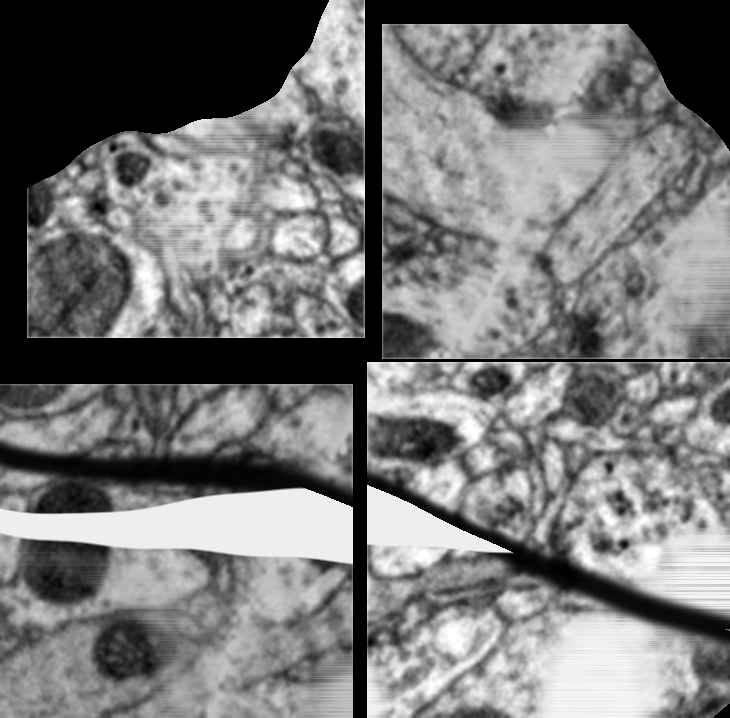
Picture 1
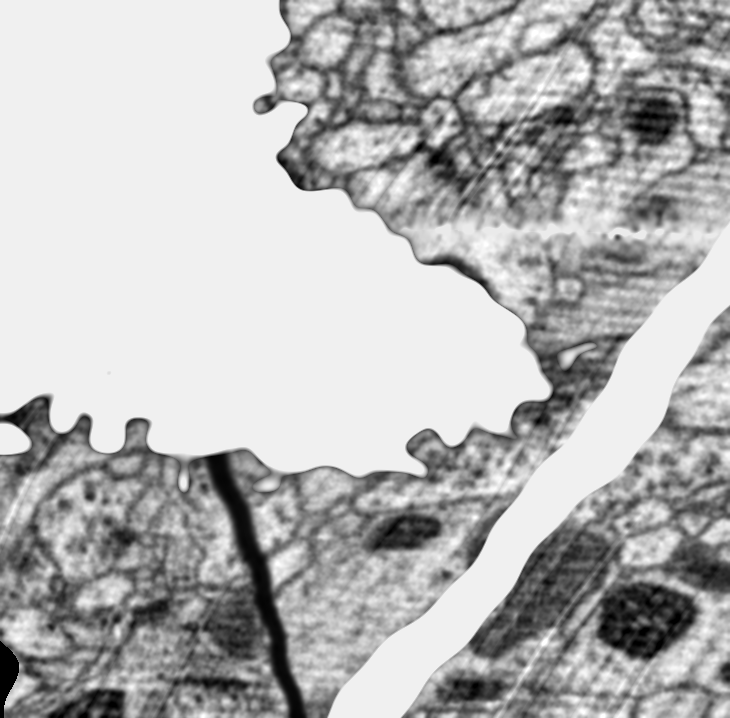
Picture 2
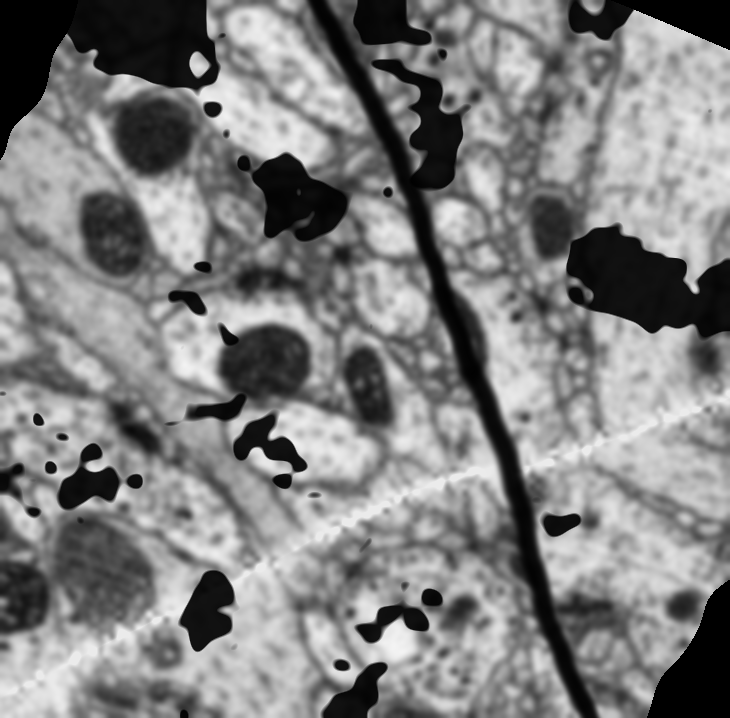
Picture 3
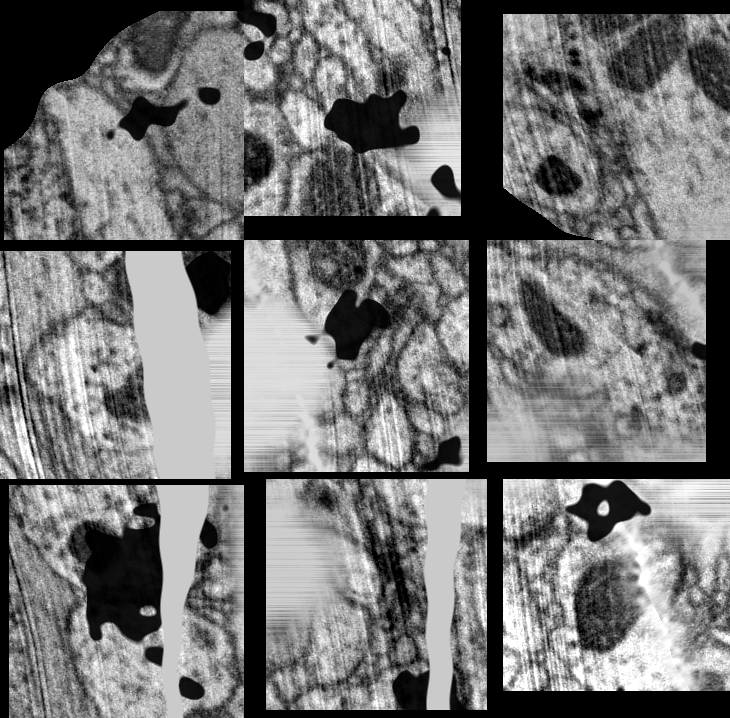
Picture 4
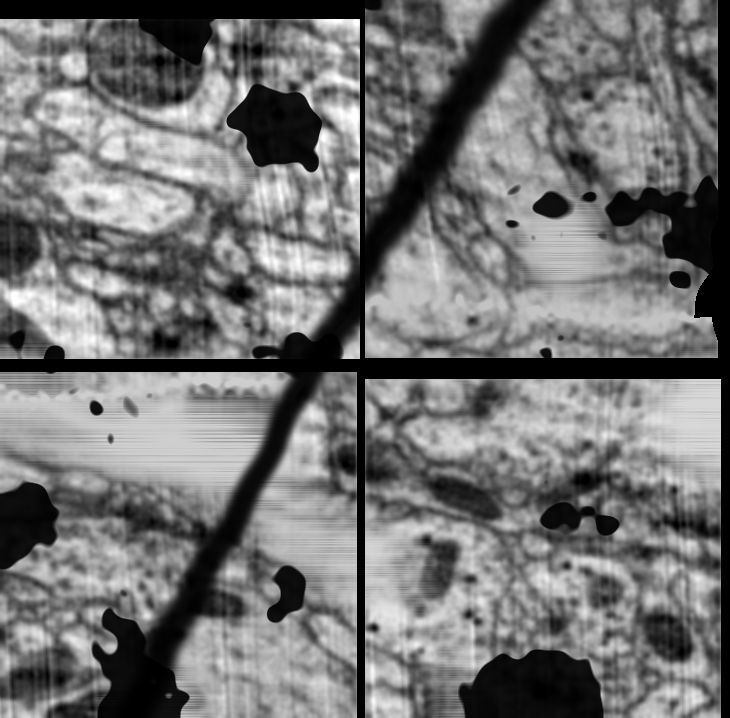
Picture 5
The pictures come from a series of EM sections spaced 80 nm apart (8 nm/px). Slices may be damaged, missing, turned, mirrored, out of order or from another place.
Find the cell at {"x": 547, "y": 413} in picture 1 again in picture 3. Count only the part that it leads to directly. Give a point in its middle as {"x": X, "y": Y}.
{"x": 694, "y": 617}

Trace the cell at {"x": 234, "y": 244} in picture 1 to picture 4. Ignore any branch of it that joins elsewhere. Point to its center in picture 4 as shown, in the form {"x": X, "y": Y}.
{"x": 391, "y": 437}

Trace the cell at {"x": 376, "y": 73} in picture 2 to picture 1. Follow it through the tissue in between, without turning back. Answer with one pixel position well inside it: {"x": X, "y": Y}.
{"x": 252, "y": 313}

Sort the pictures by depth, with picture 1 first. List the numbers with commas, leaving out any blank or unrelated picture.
1, 3, 5, 2, 4

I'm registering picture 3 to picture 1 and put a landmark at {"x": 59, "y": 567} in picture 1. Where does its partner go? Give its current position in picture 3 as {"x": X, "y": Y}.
{"x": 137, "y": 133}

